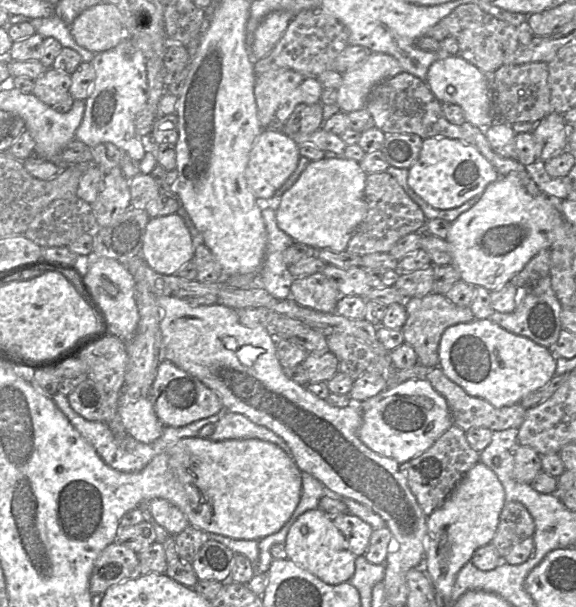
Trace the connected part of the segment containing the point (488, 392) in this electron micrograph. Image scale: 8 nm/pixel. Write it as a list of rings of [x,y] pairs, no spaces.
[[[491,319],[450,326],[443,332],[439,344],[439,367],[445,376],[470,396],[481,398],[496,408],[520,404],[527,395],[547,384],[555,376],[557,357],[550,349],[503,329]]]

